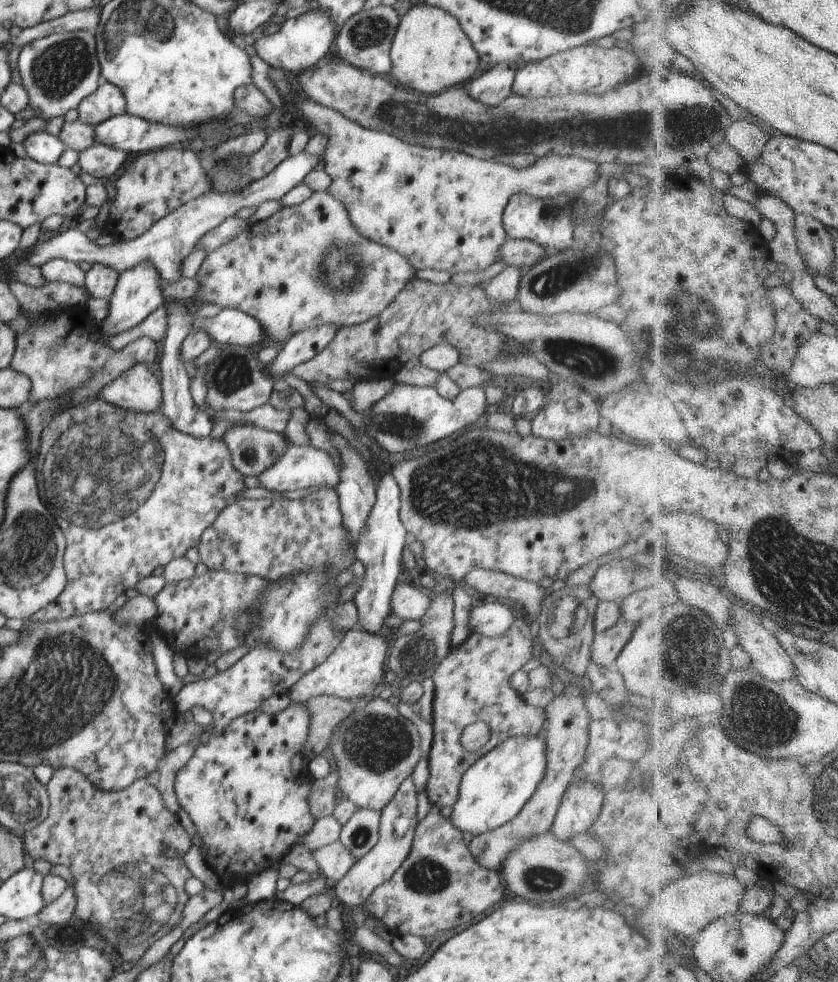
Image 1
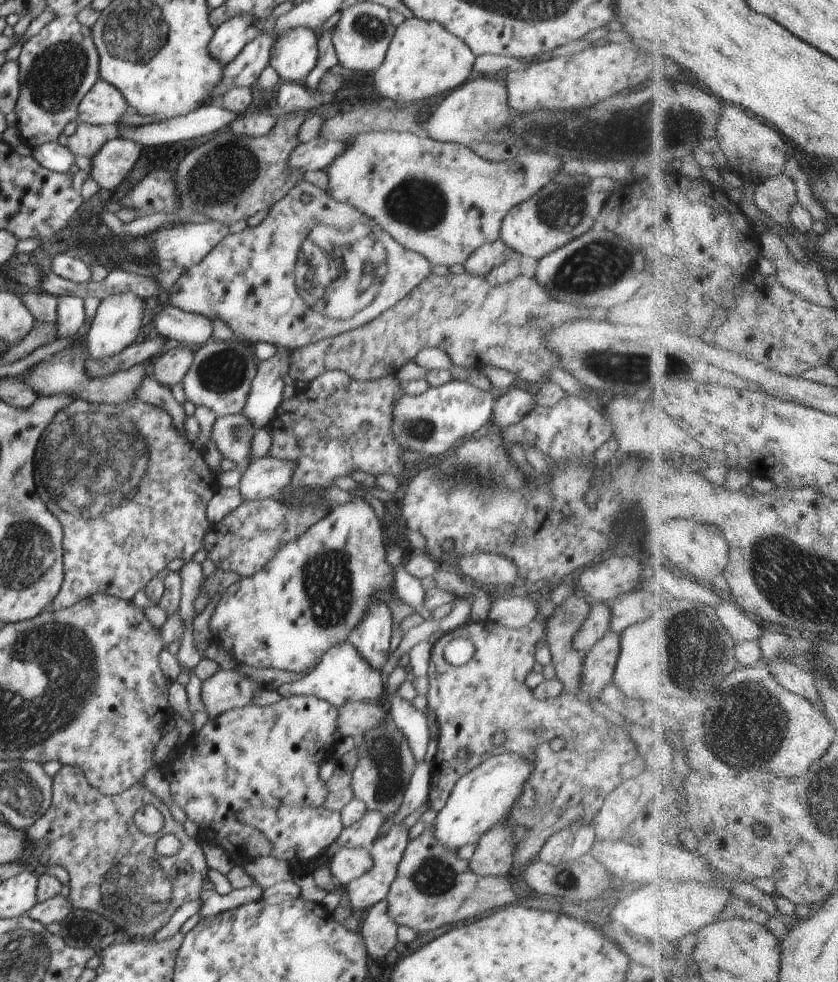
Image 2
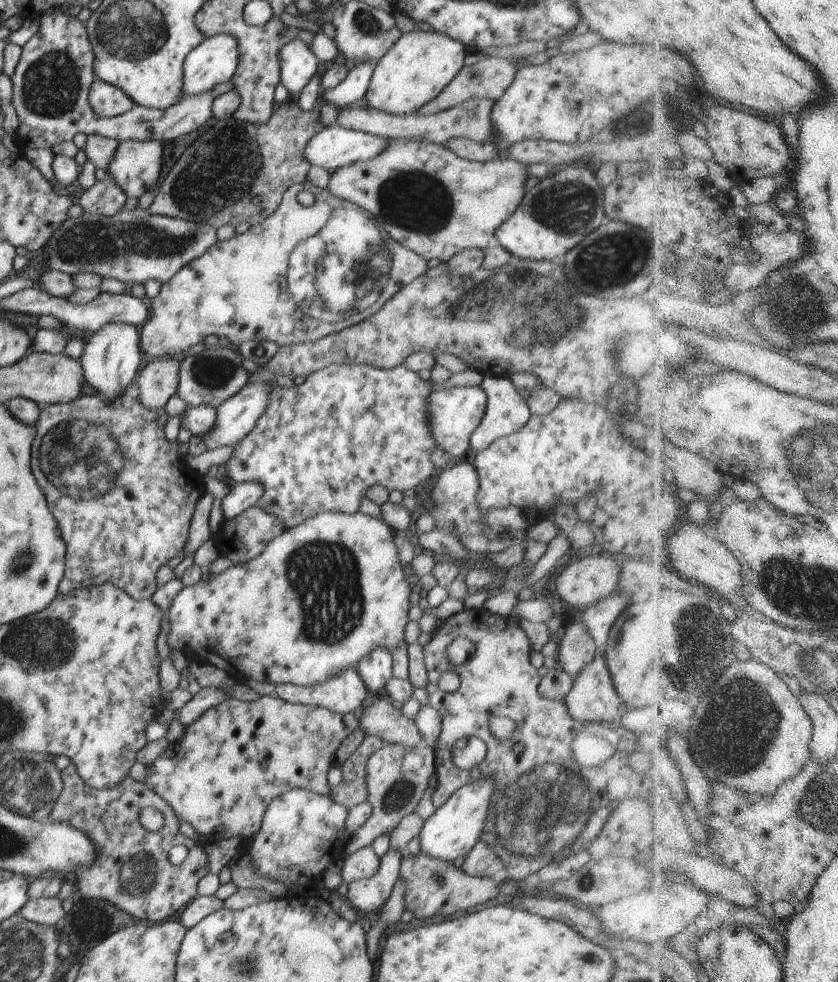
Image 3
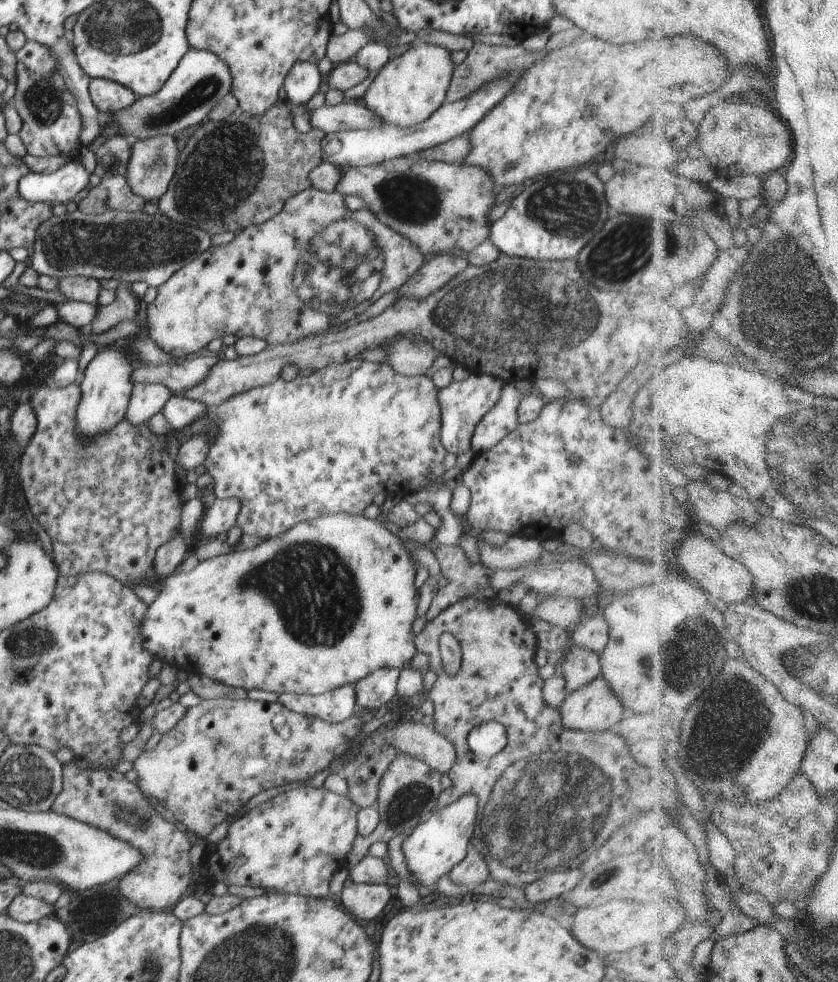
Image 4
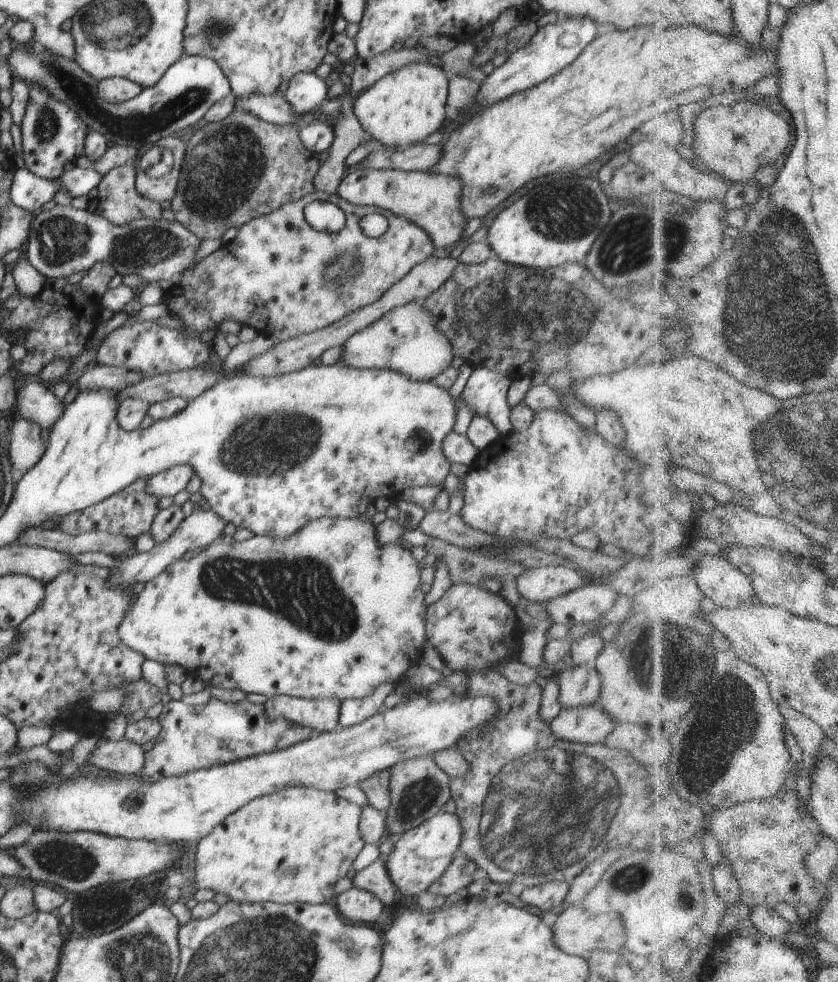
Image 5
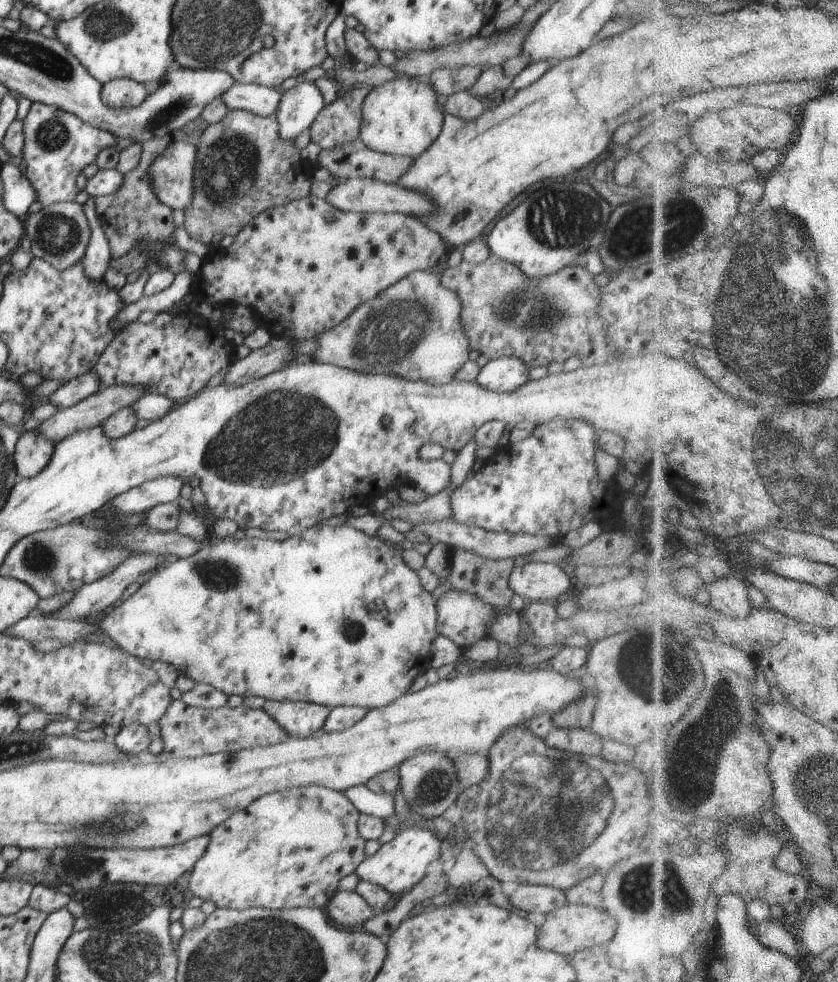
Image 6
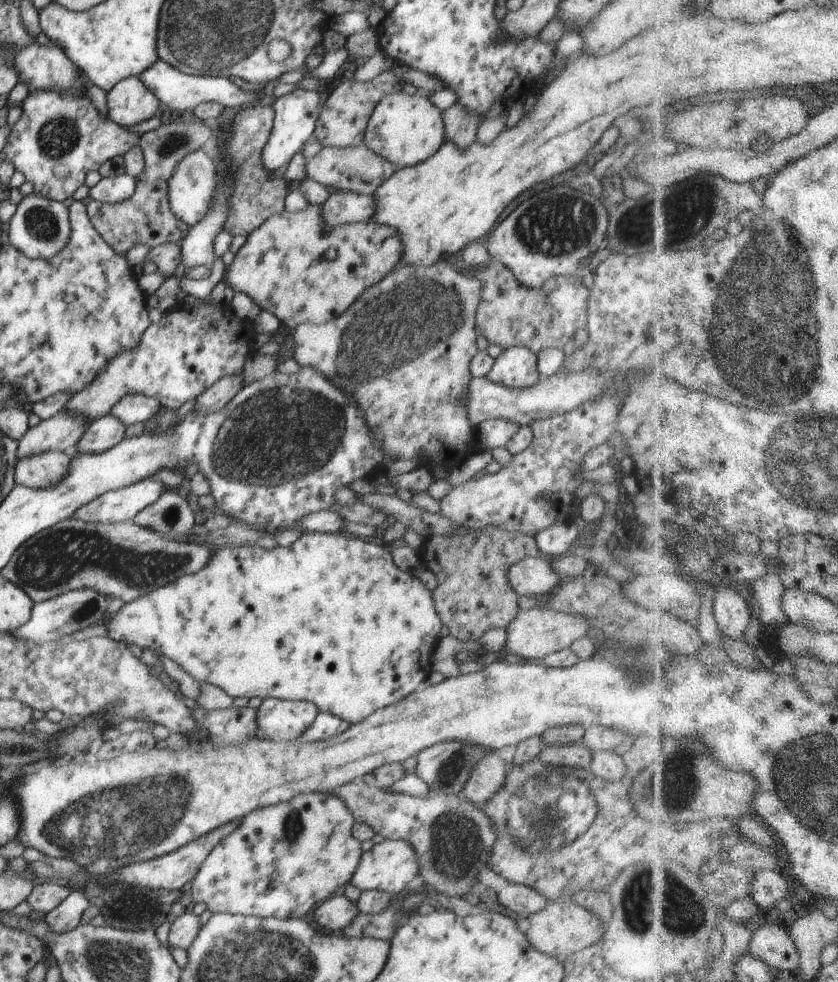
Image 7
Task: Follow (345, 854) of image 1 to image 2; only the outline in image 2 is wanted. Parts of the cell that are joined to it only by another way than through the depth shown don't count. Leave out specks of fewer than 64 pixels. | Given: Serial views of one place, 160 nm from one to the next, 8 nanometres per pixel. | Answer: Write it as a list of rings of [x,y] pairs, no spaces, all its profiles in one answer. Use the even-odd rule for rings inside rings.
[[[344,847],[330,857],[329,871],[342,886],[347,886],[349,882],[366,874],[372,865],[373,860],[369,849]]]

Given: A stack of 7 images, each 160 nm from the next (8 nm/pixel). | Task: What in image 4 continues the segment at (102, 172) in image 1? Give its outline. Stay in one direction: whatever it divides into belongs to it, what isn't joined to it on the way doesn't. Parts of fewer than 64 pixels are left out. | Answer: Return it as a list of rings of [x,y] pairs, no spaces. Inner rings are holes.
[[[156,135],[149,139],[139,140],[131,146],[128,165],[125,166],[125,177],[132,192],[146,201],[160,198],[167,190],[177,167],[179,151],[176,140],[170,135]]]

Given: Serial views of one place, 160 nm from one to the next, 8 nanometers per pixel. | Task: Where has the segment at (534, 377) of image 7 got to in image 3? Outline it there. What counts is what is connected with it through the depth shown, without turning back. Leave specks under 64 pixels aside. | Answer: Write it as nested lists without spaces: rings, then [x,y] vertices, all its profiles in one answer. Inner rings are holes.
[[[481,385],[457,386],[431,392],[427,396],[427,425],[437,448],[448,452],[451,457],[464,457],[472,433],[481,423],[488,398]]]

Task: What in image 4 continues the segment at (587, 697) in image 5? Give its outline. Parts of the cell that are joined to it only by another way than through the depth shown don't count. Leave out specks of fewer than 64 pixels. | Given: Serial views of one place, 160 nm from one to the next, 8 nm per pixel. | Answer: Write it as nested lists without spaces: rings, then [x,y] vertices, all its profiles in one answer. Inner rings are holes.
[[[571,644],[566,660],[562,664],[565,688],[568,692],[584,686],[594,677],[601,675],[599,654],[586,647],[577,647]]]

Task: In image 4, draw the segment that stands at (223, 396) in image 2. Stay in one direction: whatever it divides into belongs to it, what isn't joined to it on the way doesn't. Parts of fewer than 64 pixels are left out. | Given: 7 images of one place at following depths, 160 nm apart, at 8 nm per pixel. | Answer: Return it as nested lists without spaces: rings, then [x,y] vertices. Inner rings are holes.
[[[199,354],[185,357],[182,362],[168,365],[142,366],[133,370],[131,383],[160,383],[166,385],[174,396],[180,397],[186,391],[201,383],[220,362],[221,354]]]

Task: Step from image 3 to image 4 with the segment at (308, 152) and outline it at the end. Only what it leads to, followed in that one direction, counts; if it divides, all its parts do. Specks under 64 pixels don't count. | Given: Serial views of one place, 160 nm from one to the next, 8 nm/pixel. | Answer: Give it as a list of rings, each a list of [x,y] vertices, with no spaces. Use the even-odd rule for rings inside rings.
[[[505,73],[496,81],[486,83],[461,101],[444,102],[420,124],[407,127],[382,125],[370,130],[350,129],[325,133],[321,140],[321,158],[337,167],[350,168],[370,166],[406,155],[420,154],[423,150],[460,136],[464,131],[472,130],[476,123],[480,122],[480,119],[508,94],[520,75],[523,73]]]

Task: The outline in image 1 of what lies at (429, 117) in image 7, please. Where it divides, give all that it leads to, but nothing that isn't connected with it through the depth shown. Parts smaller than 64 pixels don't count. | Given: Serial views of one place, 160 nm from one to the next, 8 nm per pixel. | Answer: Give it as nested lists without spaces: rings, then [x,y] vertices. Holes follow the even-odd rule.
[[[421,3],[412,7],[399,18],[399,23],[389,52],[392,68],[389,78],[403,87],[420,91],[424,94],[438,94],[443,90],[458,85],[467,85],[480,66],[480,57],[470,42],[469,36],[462,30],[455,16],[447,10]]]

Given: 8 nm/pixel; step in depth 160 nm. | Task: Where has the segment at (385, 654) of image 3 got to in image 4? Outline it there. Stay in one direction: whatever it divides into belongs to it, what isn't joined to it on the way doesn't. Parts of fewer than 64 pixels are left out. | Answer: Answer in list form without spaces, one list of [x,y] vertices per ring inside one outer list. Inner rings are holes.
[[[382,667],[371,672],[355,684],[357,703],[362,708],[380,708],[397,693],[397,680],[401,669]]]

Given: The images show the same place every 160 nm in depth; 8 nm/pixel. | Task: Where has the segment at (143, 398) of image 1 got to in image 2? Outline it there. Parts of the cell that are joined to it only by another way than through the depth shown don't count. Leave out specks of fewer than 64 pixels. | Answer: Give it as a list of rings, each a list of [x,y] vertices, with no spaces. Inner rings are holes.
[[[86,322],[80,328],[80,331],[75,335],[73,346],[65,348],[57,352],[50,360],[42,360],[30,369],[30,372],[25,372],[21,375],[22,382],[28,384],[30,388],[39,397],[56,396],[56,394],[70,394],[78,400],[84,400],[90,403],[97,404],[118,404],[118,402],[128,402],[128,400],[136,399],[136,392],[142,386],[142,380],[147,375],[143,364],[132,366],[129,370],[120,370],[114,372],[111,378],[90,378],[86,368],[84,368],[84,351],[82,350],[82,342],[84,336],[90,330],[91,322]]]

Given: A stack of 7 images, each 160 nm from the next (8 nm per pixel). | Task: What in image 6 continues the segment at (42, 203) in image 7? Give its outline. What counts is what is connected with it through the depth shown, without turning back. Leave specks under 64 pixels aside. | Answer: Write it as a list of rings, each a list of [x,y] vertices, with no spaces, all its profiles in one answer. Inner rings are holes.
[[[72,201],[45,205],[39,212],[28,214],[24,222],[24,247],[32,256],[44,259],[59,271],[83,260],[91,231],[81,204]]]

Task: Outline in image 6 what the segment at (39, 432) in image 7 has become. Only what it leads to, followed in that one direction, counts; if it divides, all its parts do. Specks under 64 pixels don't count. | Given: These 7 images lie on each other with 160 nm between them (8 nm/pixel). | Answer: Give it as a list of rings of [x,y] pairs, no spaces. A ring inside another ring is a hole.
[[[114,385],[102,388],[102,390],[81,400],[74,406],[56,411],[49,419],[42,422],[38,430],[49,441],[56,444],[76,431],[88,430],[88,427],[102,425],[109,416],[112,416],[112,413],[124,407],[132,407],[135,402],[138,402],[139,398],[148,395],[151,395],[150,392],[147,392],[145,386],[142,385]]]

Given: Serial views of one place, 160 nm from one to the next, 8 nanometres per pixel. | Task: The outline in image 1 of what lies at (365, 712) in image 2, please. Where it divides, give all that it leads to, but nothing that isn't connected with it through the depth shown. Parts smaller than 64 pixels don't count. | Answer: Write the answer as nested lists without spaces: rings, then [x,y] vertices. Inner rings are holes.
[[[328,695],[309,698],[304,704],[310,717],[307,739],[301,750],[306,765],[325,751],[332,731],[339,722],[355,711],[359,704]]]

